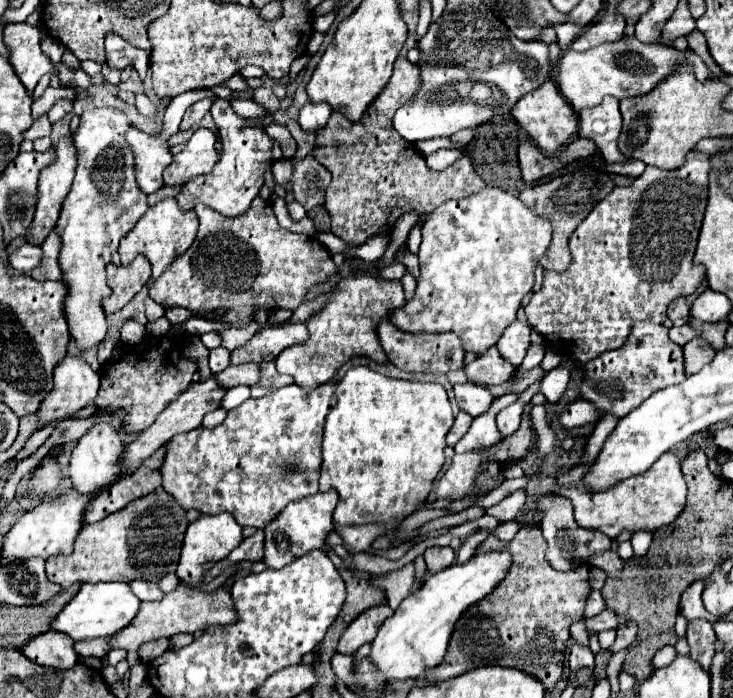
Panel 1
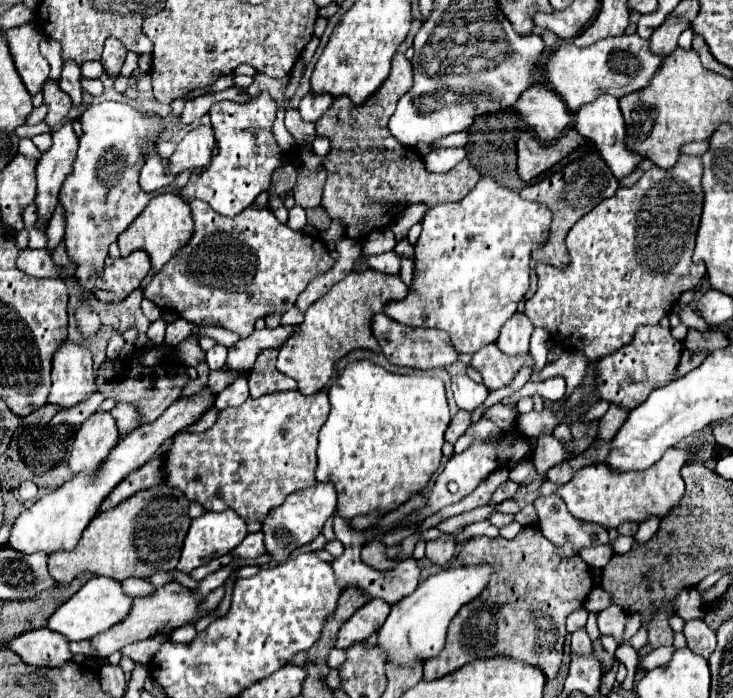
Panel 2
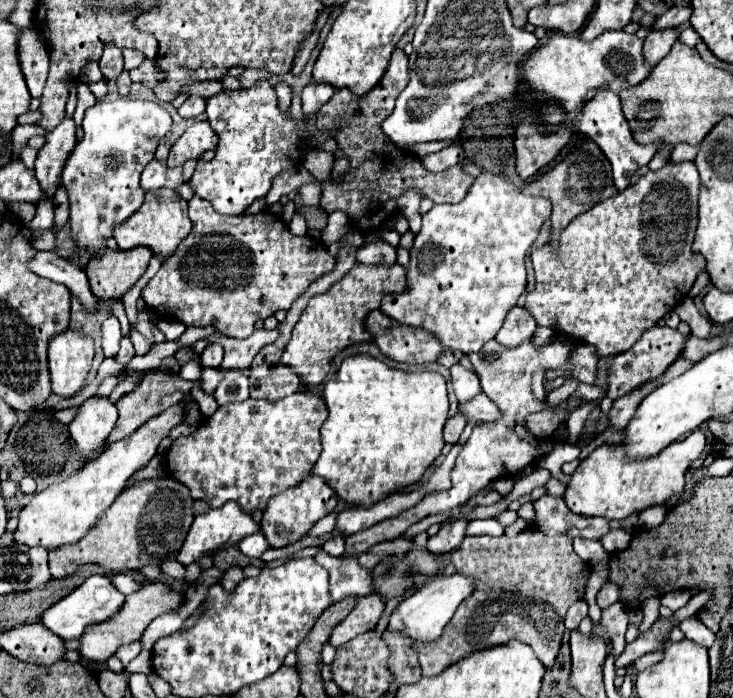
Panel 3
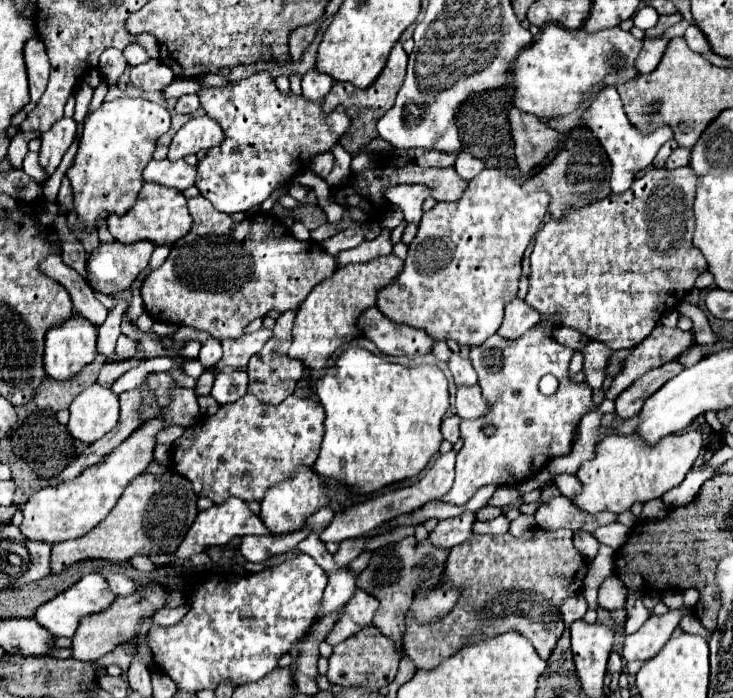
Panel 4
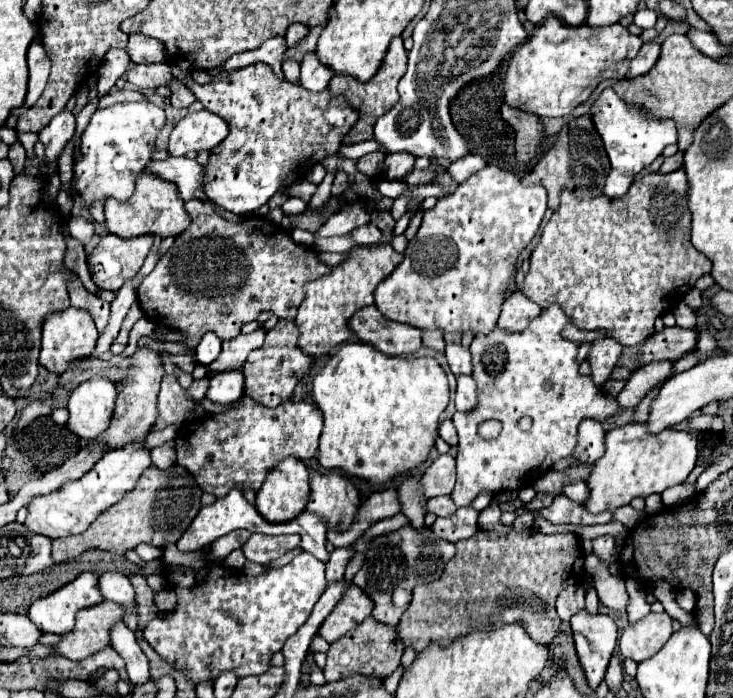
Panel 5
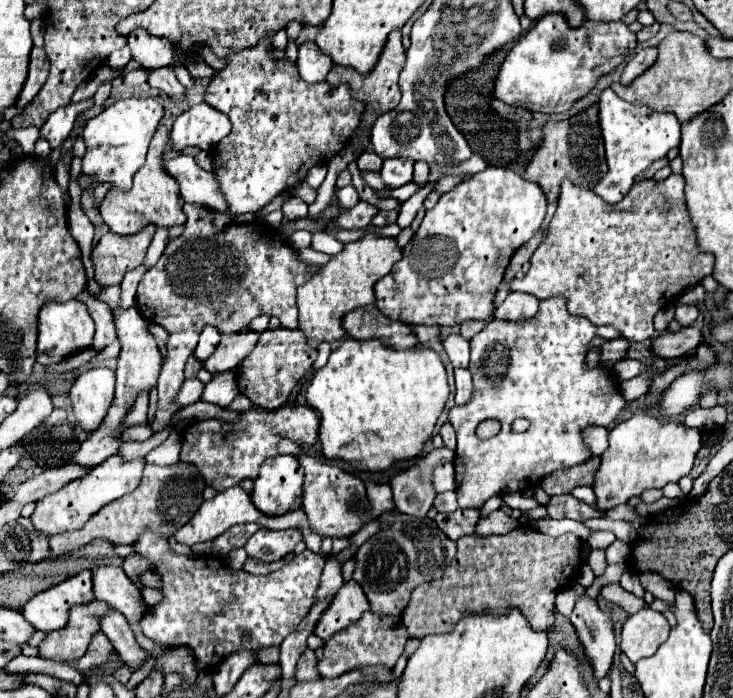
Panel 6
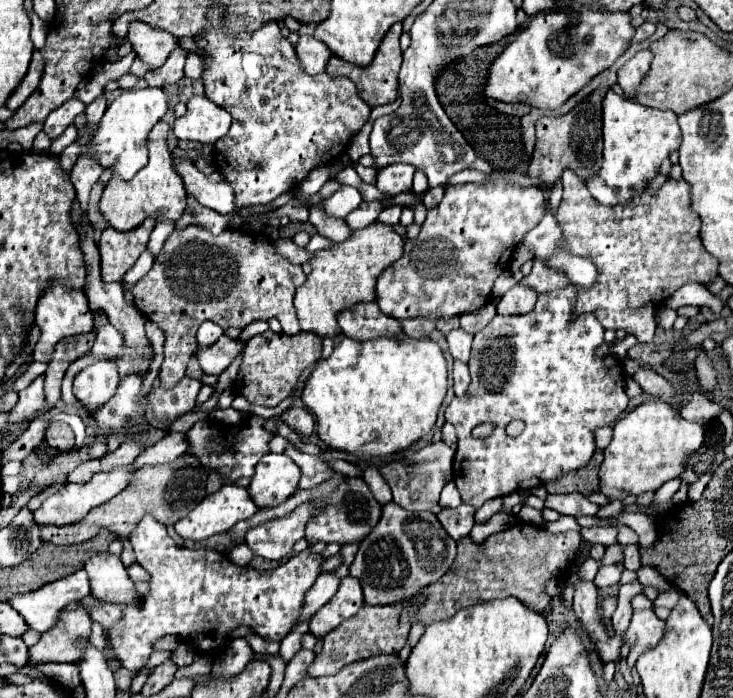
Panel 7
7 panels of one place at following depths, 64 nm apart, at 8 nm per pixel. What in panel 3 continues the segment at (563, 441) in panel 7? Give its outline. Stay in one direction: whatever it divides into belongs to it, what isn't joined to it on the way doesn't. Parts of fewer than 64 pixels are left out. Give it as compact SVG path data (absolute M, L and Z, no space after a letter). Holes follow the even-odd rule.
M534 338L524 340L524 344L516 346L516 348L506 348L502 344L498 344L496 340L490 340L482 346L482 350L472 352L470 354L470 362L480 378L482 390L484 394L500 408L502 418L494 420L494 422L482 422L476 424L472 428L470 438L466 440L466 444L462 446L456 464L452 468L452 488L442 492L440 496L432 494L426 496L416 508L410 508L408 512L402 512L396 518L388 518L364 532L356 532L352 536L346 538L346 552L342 556L358 556L366 550L370 550L374 544L384 542L384 540L394 540L400 534L406 532L408 526L412 526L414 522L426 518L428 514L438 514L442 510L450 510L454 506L466 504L468 498L476 496L482 488L486 488L490 482L498 480L498 478L516 478L516 474L524 472L528 468L528 464L536 464L544 454L552 452L562 440L558 436L550 436L550 438L538 438L534 436L528 428L526 428L526 416L536 414L536 412L544 412L544 410L554 410L554 412L564 412L564 420L556 426L556 432L562 432L566 428L566 420L568 416L580 408L586 400L576 398L576 396L568 396L564 402L560 402L558 406L550 406L548 400L538 400L534 396L532 390L532 376L538 368L542 370L554 370L554 368L562 368L566 366L570 360L570 348L564 346L554 346L554 344L544 344L544 346L536 346Z

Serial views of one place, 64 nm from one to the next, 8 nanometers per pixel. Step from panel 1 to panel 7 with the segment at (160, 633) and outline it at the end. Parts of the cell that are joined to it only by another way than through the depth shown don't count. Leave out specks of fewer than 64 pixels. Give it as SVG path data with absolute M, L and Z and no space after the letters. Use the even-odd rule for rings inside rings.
M70 604L66 606L58 622L46 630L38 644L30 648L30 662L32 664L46 664L46 662L74 662L80 652L76 652L74 640L76 636L90 636L90 616L84 612L84 606Z

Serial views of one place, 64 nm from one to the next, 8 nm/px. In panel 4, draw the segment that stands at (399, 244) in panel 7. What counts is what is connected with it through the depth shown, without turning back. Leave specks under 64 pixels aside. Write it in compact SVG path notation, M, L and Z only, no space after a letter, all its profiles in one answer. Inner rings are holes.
M388 254L378 256L370 262L340 266L330 278L316 284L296 312L292 332L294 340L288 354L300 358L304 366L312 368L318 374L318 370L326 366L326 360L332 356L334 350L338 350L346 340L358 336L358 330L354 326L356 318L362 310L376 306L376 292L388 286L396 278L400 268L402 260L396 254Z

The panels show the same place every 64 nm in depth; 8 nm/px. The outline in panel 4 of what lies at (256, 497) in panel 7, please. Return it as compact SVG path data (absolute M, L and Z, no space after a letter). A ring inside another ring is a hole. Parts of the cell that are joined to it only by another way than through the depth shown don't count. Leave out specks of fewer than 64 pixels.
M308 466L296 468L296 472L282 480L280 484L266 490L262 502L260 502L260 518L262 522L274 532L274 534L290 534L296 532L302 522L316 510L320 510L320 482L322 478Z

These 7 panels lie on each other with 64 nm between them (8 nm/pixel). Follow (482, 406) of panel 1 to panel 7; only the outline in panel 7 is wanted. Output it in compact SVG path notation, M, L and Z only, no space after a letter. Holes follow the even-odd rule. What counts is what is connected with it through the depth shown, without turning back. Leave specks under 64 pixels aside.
M458 328L458 330L452 330L446 338L448 338L448 346L450 346L452 356L458 358L458 360L468 362L470 348L472 348L472 334L468 334L462 328Z

